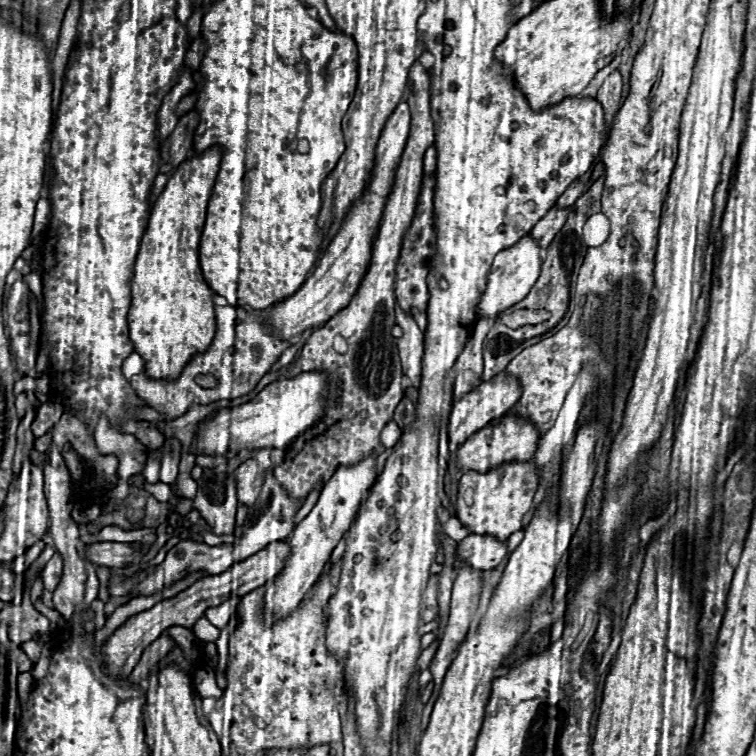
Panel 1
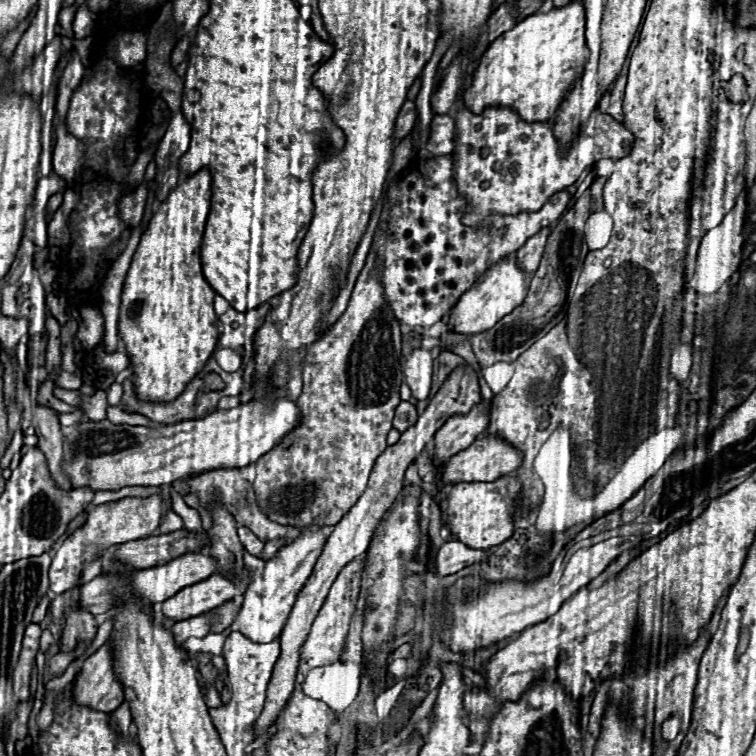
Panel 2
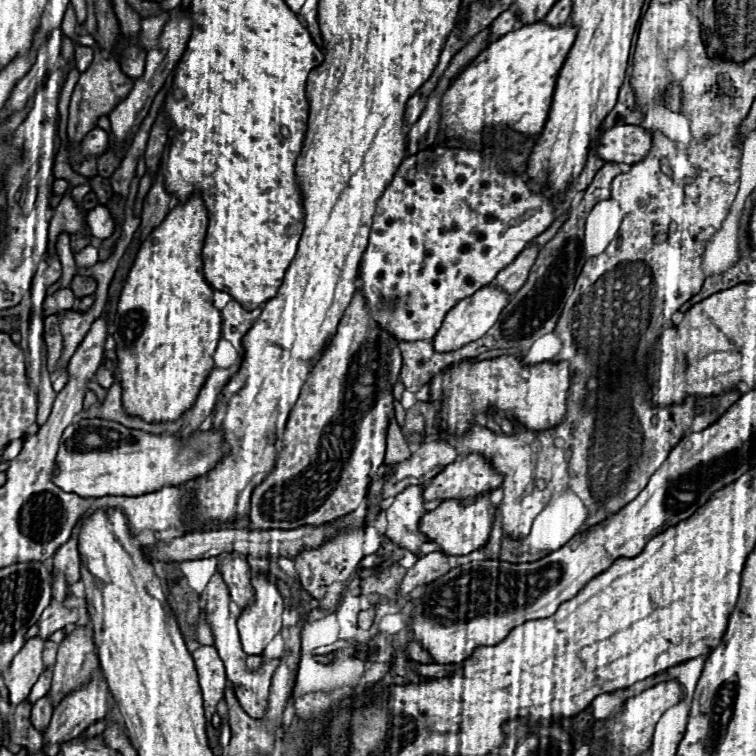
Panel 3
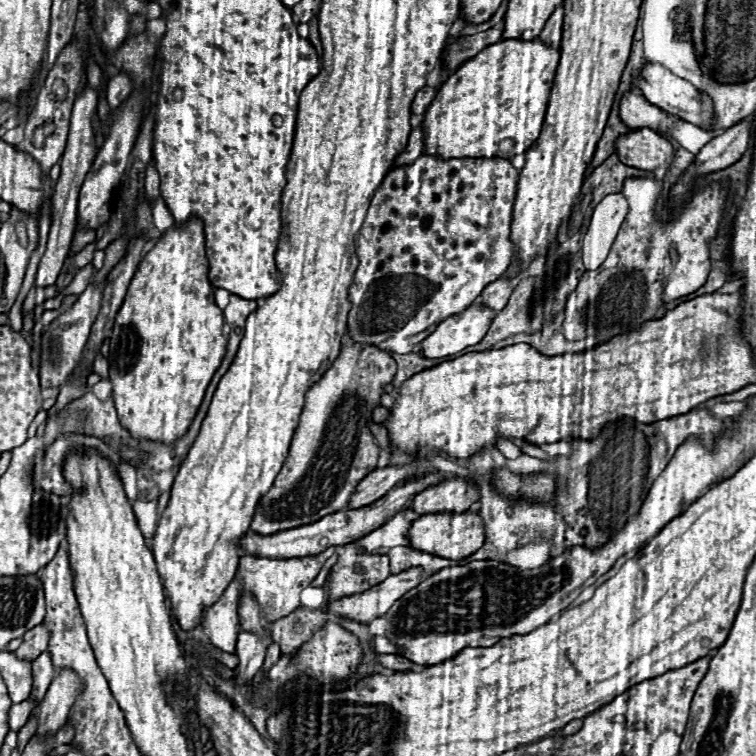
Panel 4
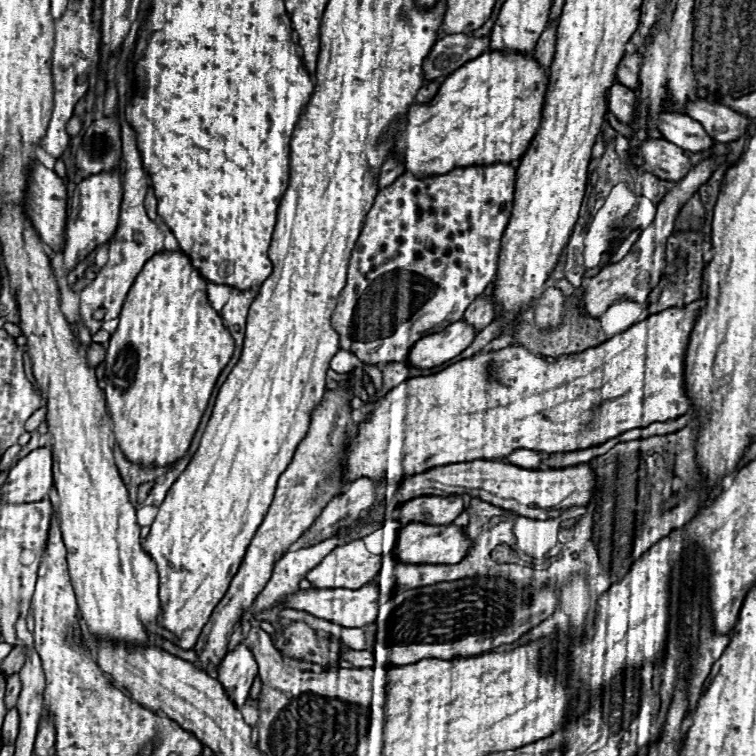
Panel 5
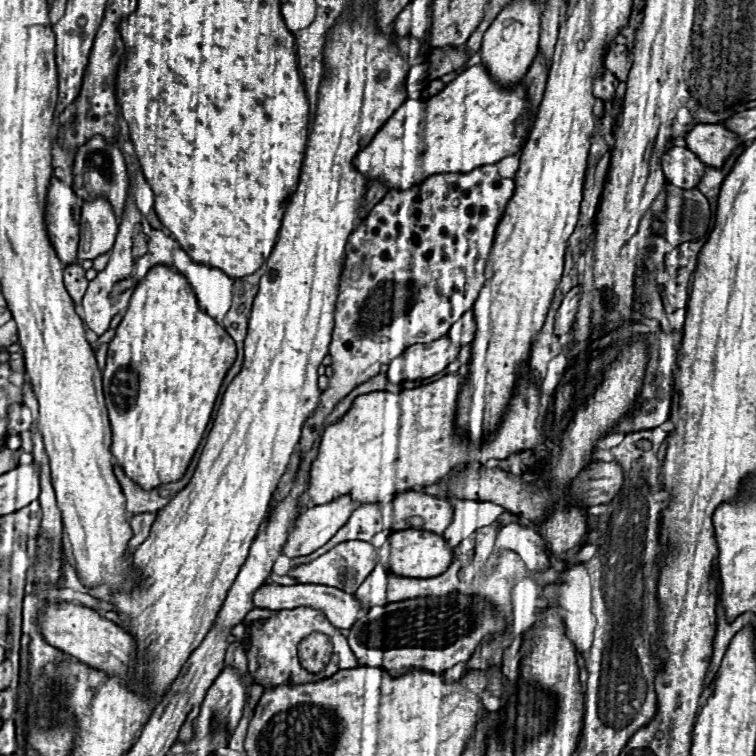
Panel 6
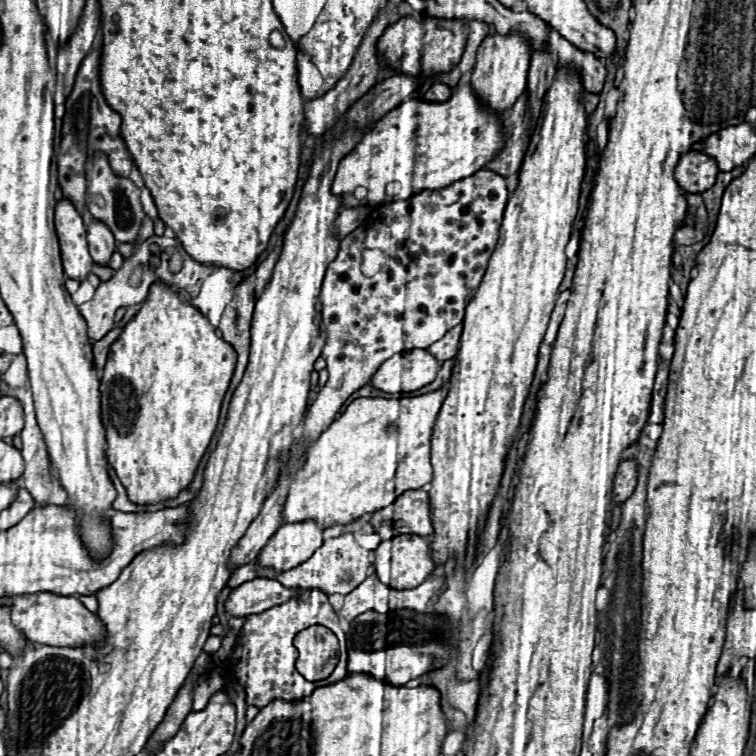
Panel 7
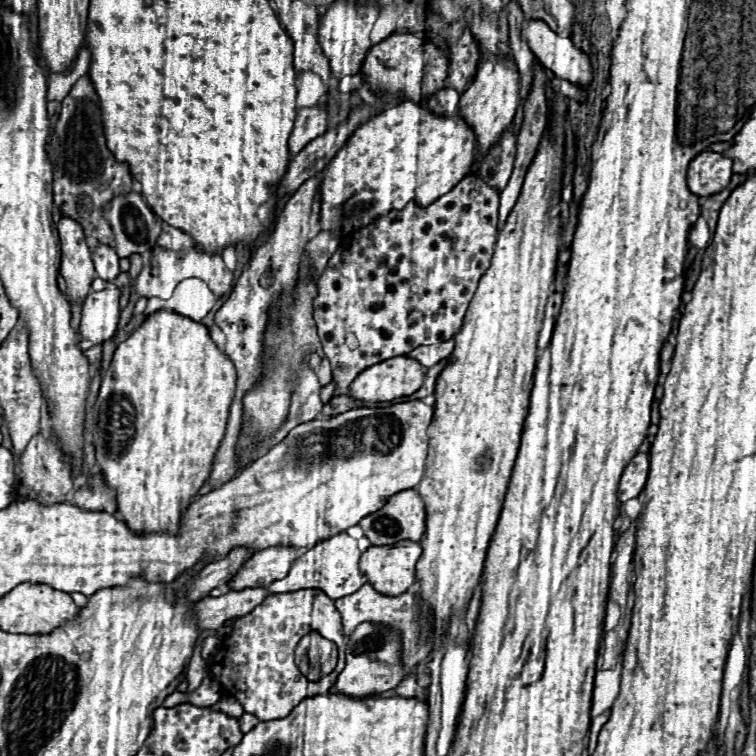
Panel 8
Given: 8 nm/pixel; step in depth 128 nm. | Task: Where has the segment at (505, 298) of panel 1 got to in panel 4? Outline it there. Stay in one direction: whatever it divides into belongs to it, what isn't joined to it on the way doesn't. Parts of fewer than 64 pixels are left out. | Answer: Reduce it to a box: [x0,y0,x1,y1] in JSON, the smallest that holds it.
[420,306,494,360]

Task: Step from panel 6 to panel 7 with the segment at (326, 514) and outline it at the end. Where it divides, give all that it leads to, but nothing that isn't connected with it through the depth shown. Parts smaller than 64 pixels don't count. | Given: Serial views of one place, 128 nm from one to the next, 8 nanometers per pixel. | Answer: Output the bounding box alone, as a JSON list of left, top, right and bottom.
[258,522,322,574]

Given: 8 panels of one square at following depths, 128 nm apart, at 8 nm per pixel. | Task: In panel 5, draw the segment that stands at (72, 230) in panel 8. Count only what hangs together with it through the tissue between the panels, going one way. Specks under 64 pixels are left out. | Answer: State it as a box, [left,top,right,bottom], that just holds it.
[26,162,68,252]

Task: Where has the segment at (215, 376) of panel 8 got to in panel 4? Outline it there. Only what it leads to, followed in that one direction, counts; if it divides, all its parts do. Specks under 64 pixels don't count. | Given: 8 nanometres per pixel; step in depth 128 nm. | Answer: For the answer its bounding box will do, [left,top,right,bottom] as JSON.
[108,218,228,446]

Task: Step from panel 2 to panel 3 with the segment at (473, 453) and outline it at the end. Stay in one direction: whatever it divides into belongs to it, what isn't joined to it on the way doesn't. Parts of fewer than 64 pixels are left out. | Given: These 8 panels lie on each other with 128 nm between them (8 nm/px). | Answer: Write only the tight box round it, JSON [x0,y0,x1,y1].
[424,454,502,502]

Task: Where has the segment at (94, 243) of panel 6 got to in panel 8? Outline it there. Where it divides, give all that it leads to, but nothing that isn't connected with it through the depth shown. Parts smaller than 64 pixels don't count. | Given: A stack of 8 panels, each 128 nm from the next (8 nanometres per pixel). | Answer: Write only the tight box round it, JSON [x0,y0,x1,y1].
[94,244,120,282]

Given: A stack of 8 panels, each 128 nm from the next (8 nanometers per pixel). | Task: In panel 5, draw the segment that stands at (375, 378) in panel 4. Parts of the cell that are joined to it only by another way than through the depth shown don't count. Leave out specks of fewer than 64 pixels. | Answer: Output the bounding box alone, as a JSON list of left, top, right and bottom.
[194,386,356,676]

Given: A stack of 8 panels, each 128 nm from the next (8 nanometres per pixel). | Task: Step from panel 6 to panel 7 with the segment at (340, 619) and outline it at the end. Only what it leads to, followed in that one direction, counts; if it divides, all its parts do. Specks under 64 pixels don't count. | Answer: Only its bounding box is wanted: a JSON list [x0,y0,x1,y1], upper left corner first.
[224,578,304,618]

